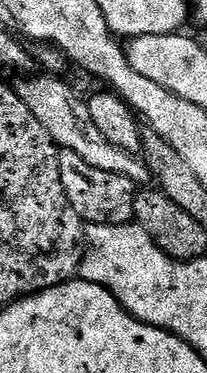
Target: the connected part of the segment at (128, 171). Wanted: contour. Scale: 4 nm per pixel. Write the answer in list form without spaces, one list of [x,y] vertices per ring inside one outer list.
[[[39,75],[17,84],[16,94],[28,107],[38,123],[45,127],[57,148],[74,151],[80,159],[100,171],[110,171],[112,174],[126,175],[139,186],[147,186],[152,180],[152,173],[144,161],[135,154],[130,154],[108,143],[102,133],[94,125],[87,102],[74,93],[73,89],[54,75]]]

